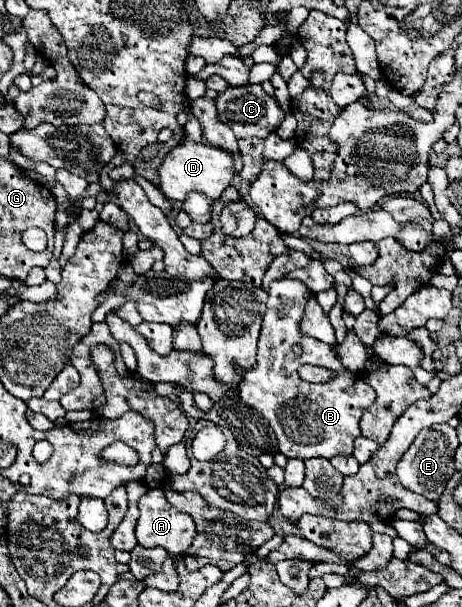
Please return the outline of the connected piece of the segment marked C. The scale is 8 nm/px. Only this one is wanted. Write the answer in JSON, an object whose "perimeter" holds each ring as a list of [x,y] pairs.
{"perimeter":[[[240,85],[240,87],[228,87],[224,93],[216,99],[218,117],[220,121],[228,123],[228,127],[234,131],[238,139],[246,137],[268,137],[284,119],[284,111],[276,103],[274,97],[270,97],[260,85]]]}

